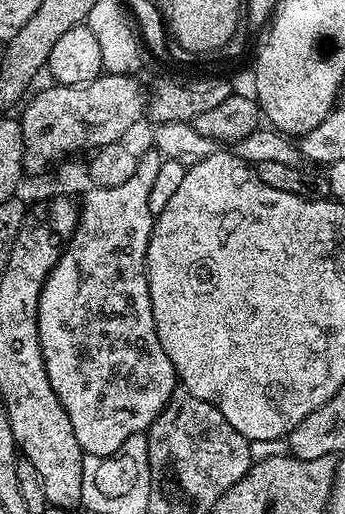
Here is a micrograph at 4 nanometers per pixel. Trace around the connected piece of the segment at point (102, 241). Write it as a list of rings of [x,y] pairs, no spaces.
[[[149,149],[138,158],[134,176],[123,185],[88,188],[85,200],[79,203],[75,233],[55,269],[51,269],[39,299],[39,341],[47,377],[63,409],[67,409],[67,417],[71,417],[75,441],[79,441],[86,455],[110,455],[120,449],[127,437],[148,432],[179,387],[171,357],[163,353],[155,333],[147,269],[147,245],[155,218],[147,200],[161,161],[162,156]]]

